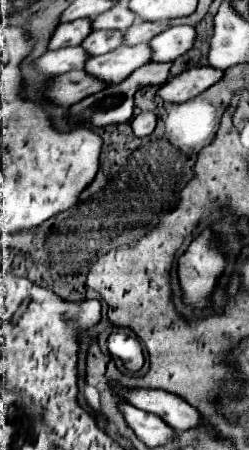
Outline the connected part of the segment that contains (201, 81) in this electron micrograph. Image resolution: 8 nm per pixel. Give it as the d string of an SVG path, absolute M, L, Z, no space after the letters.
M190 67L160 85L158 97L170 103L184 103L224 77L224 71L214 67Z

